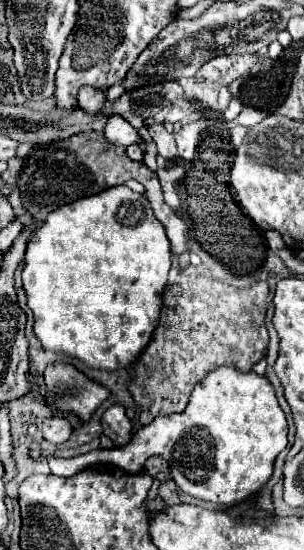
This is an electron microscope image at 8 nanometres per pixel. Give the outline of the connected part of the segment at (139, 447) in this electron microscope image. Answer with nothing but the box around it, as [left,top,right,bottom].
[50,368,288,506]

